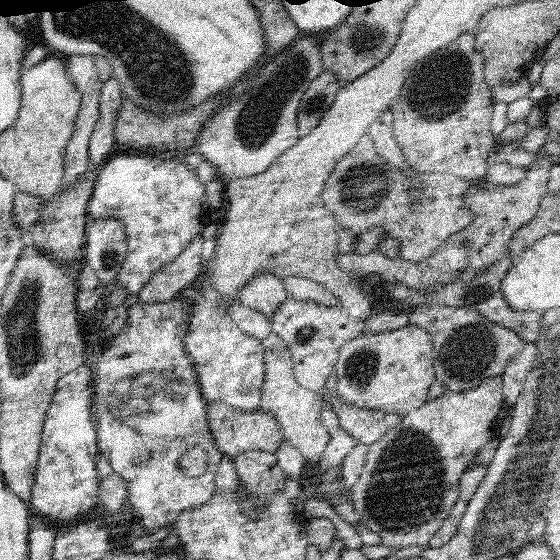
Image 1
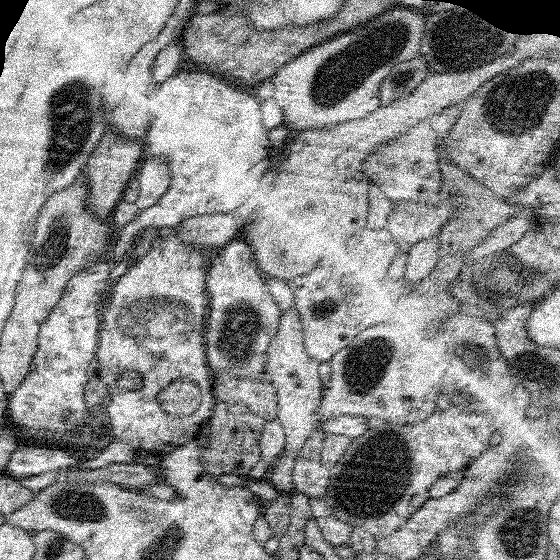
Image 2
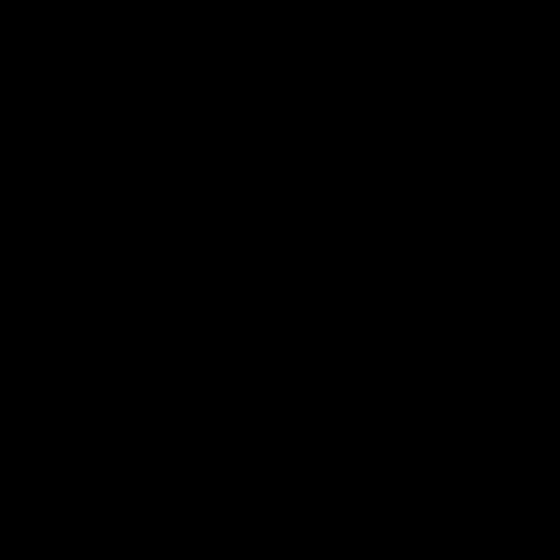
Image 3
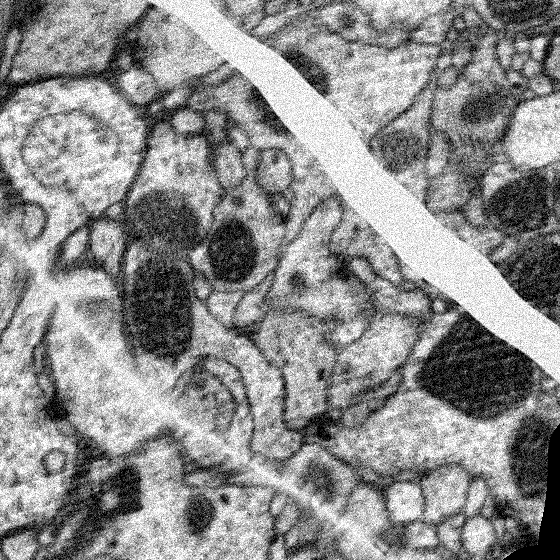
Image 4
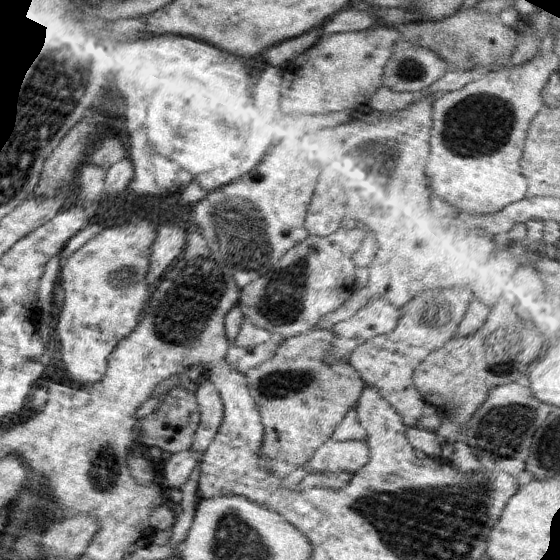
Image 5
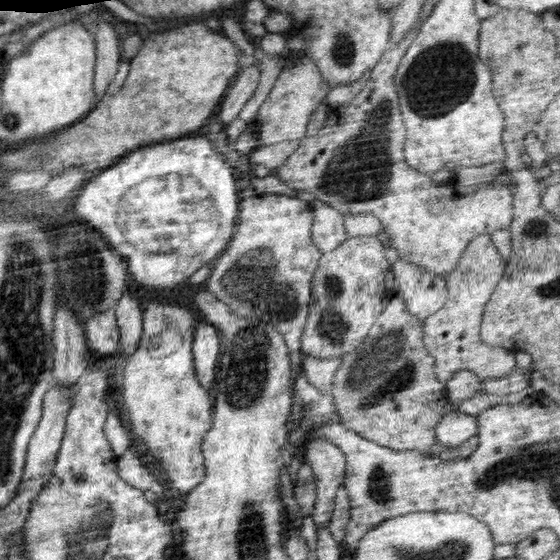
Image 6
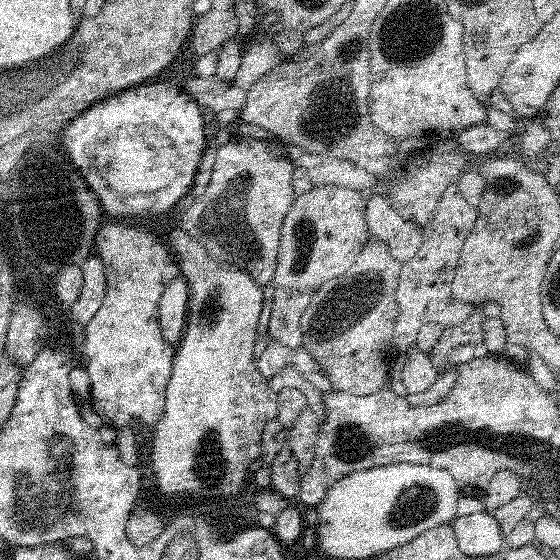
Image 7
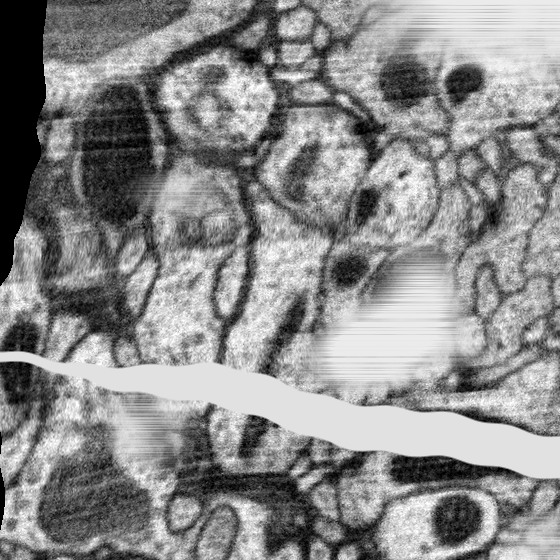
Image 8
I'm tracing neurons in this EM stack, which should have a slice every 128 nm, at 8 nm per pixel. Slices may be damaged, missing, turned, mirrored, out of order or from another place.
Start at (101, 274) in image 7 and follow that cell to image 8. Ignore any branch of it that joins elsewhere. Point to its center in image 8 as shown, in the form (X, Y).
(138, 284)

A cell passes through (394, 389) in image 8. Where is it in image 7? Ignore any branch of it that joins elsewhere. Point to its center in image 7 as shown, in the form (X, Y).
(276, 358)

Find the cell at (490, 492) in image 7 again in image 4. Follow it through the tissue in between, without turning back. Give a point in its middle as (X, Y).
(445, 490)

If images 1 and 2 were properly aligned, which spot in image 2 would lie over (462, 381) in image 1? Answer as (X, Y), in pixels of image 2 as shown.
(461, 402)

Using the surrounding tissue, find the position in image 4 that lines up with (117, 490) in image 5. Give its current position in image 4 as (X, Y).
(217, 507)

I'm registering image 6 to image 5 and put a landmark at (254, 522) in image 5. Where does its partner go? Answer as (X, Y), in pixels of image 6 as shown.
(413, 537)

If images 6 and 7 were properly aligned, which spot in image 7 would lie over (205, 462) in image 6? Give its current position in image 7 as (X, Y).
(167, 408)

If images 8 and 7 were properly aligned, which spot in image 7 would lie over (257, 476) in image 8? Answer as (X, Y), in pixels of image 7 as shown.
(218, 476)

